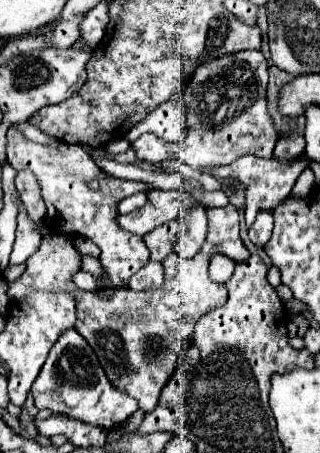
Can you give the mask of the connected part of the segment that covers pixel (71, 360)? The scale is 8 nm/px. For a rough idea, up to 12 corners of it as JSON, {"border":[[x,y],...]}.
{"border":[[76,329],[32,385],[38,409],[104,429],[138,403],[110,387]]}

